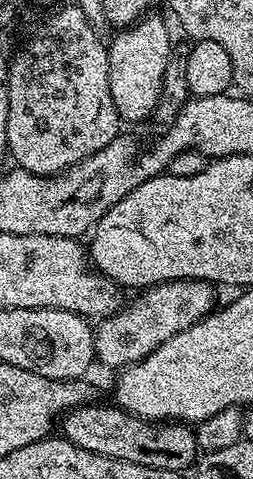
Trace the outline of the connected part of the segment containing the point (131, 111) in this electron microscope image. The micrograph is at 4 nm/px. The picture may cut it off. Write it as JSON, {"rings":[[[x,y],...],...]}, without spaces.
{"rings":[[[145,17],[133,23],[131,27],[125,27],[115,32],[112,43],[107,44],[108,72],[110,73],[110,97],[114,97],[114,105],[118,109],[121,120],[125,124],[140,123],[144,118],[151,116],[156,109],[156,103],[160,99],[162,89],[162,73],[166,73],[166,61],[170,61],[174,50],[172,35],[168,27],[156,17]]]}

